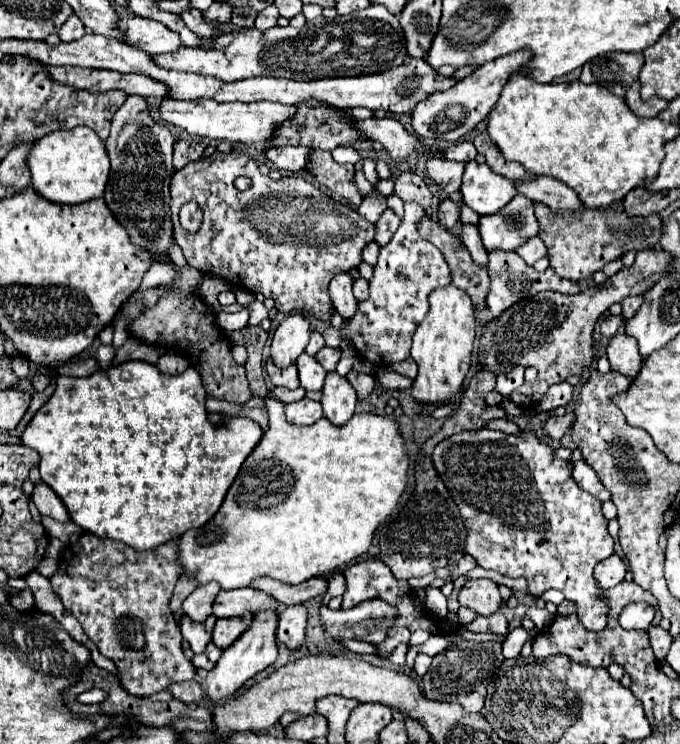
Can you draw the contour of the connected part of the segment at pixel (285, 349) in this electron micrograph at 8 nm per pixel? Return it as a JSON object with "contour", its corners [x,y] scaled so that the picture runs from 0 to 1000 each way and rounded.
{"contour":[[[425,422],[404,444],[399,457],[399,481],[407,495],[419,495],[449,470],[457,449],[457,435],[446,422]]]}

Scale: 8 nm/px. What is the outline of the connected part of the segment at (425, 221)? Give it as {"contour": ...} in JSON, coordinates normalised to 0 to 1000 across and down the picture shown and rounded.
{"contour":[[[622,290],[613,301],[619,320],[631,323],[637,331],[649,336],[654,349],[663,358],[666,384],[684,390],[699,409],[699,417],[713,417],[713,401],[719,395],[722,374],[713,358],[701,358],[693,341],[684,336],[684,328],[666,317],[663,312],[651,309],[634,290]]]}

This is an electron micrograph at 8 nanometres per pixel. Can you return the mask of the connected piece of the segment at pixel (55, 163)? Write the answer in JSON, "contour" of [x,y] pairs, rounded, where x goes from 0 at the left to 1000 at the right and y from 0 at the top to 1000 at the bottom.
{"contour":[[[128,169],[81,175],[78,180],[54,188],[40,212],[40,223],[49,239],[46,253],[51,253],[63,266],[87,274],[119,274],[125,269],[151,263],[163,231],[163,218],[151,188],[143,185],[143,180]]]}

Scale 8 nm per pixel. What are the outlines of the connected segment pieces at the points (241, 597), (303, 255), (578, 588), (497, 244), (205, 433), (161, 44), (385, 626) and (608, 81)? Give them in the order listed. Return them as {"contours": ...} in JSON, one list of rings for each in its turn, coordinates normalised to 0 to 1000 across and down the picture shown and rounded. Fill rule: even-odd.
{"contours":[[[[349,790],[349,793],[325,793],[319,798],[319,809],[313,809],[313,825],[319,831],[343,831],[360,823],[378,820],[404,820],[407,806],[393,801],[390,796],[372,790]]],[[[316,202],[310,210],[284,215],[272,226],[260,228],[251,239],[251,288],[257,306],[254,317],[266,331],[278,358],[307,371],[325,371],[337,382],[363,387],[372,395],[401,401],[410,419],[457,419],[463,427],[478,433],[484,433],[490,414],[481,382],[496,366],[513,366],[516,360],[525,360],[531,352],[531,336],[549,325],[551,317],[551,301],[534,293],[522,280],[493,272],[481,261],[469,258],[466,250],[440,237],[419,237],[404,245],[381,231],[381,223],[372,212],[349,202],[337,207]],[[349,237],[366,237],[372,250],[360,258],[351,258],[343,250]],[[278,269],[287,269],[299,282],[299,301],[284,315],[278,315],[263,298],[263,280]]],[[[719,575],[675,581],[654,589],[637,605],[637,621],[675,680],[687,710],[684,742],[693,745],[707,763],[728,766],[749,777],[772,777],[784,804],[807,790],[825,793],[831,804],[846,812],[849,831],[863,847],[878,849],[893,841],[896,812],[872,777],[872,763],[901,745],[901,723],[893,715],[893,696],[884,688],[884,675],[843,648],[840,621],[816,616],[813,605],[778,578],[751,586]]],[[[760,261],[731,288],[707,290],[704,315],[716,336],[757,336],[778,320],[790,317],[790,296],[784,288],[784,272]]],[[[193,484],[193,487],[181,487],[175,492],[163,492],[160,497],[140,500],[140,503],[125,505],[125,508],[87,505],[81,530],[49,559],[49,565],[43,567],[37,581],[31,583],[31,597],[49,602],[60,613],[57,634],[60,634],[63,648],[84,661],[84,667],[99,680],[104,699],[113,707],[119,707],[128,715],[137,715],[137,718],[143,718],[149,723],[157,720],[157,723],[184,728],[187,734],[193,734],[199,739],[222,739],[222,737],[228,737],[234,731],[243,731],[243,728],[272,718],[281,710],[299,707],[322,685],[337,653],[343,651],[343,645],[346,645],[346,640],[349,640],[349,634],[354,629],[354,624],[372,608],[372,599],[378,599],[378,594],[384,591],[384,583],[387,583],[384,573],[378,567],[366,565],[366,562],[340,559],[325,570],[325,575],[316,575],[304,562],[301,535],[304,535],[304,530],[301,530],[299,513],[296,513],[296,503],[290,503],[290,495],[284,495],[284,492],[278,492],[269,503],[249,505],[249,503],[240,503],[228,489],[207,487],[207,484]]],[[[178,24],[172,30],[172,40],[178,40],[181,56],[213,67],[216,73],[243,73],[266,62],[266,54],[257,43],[219,24]]],[[[537,806],[525,812],[519,820],[487,820],[481,815],[472,817],[472,844],[490,858],[525,858],[531,863],[543,863],[554,868],[554,863],[566,860],[572,847],[578,844],[578,831],[584,831],[584,820],[569,809]]],[[[887,73],[857,89],[854,110],[890,116],[904,129],[919,129],[919,121],[940,105],[946,91],[946,73]]]]}

